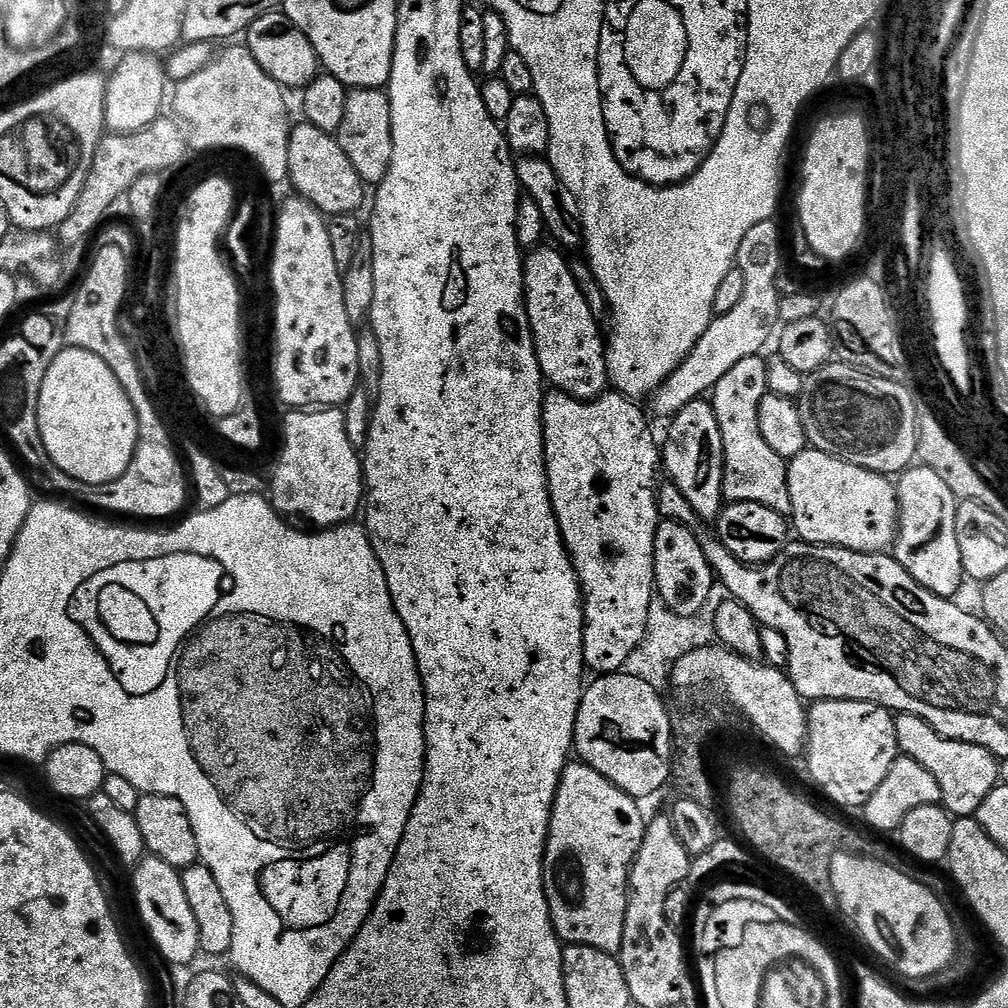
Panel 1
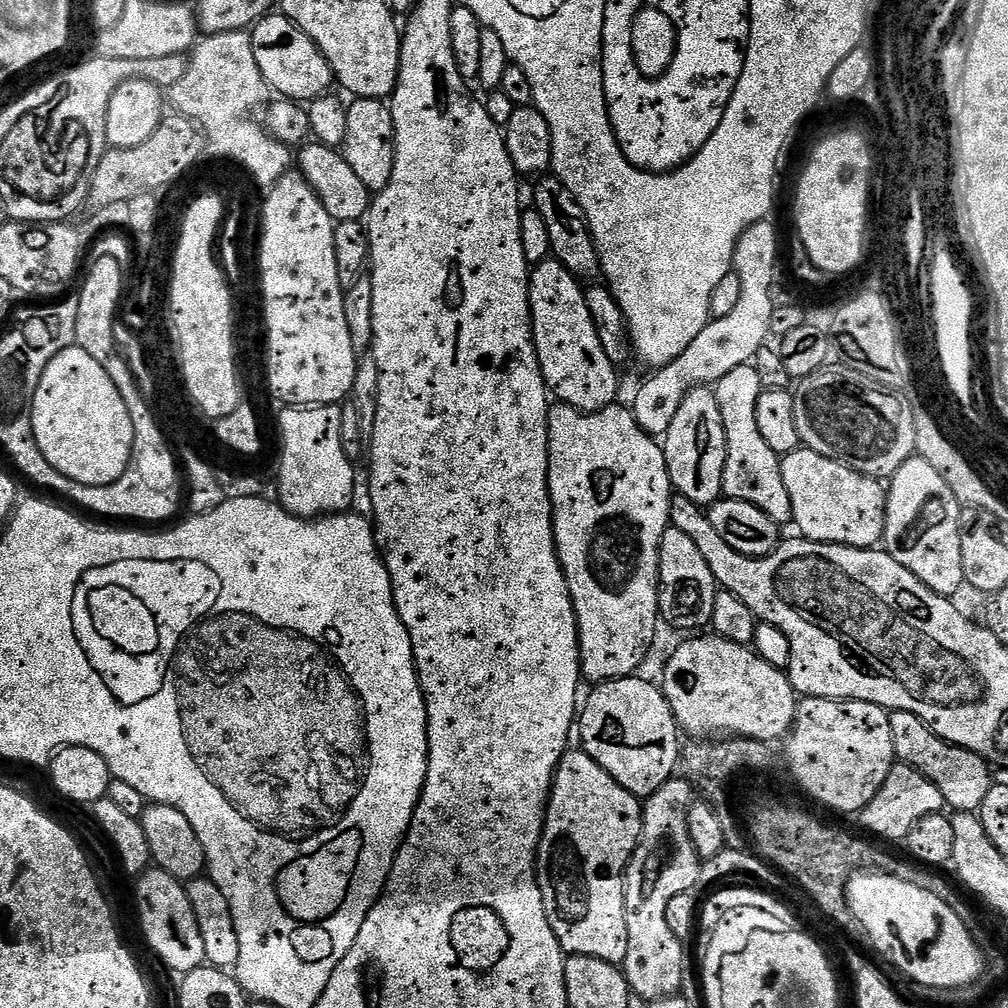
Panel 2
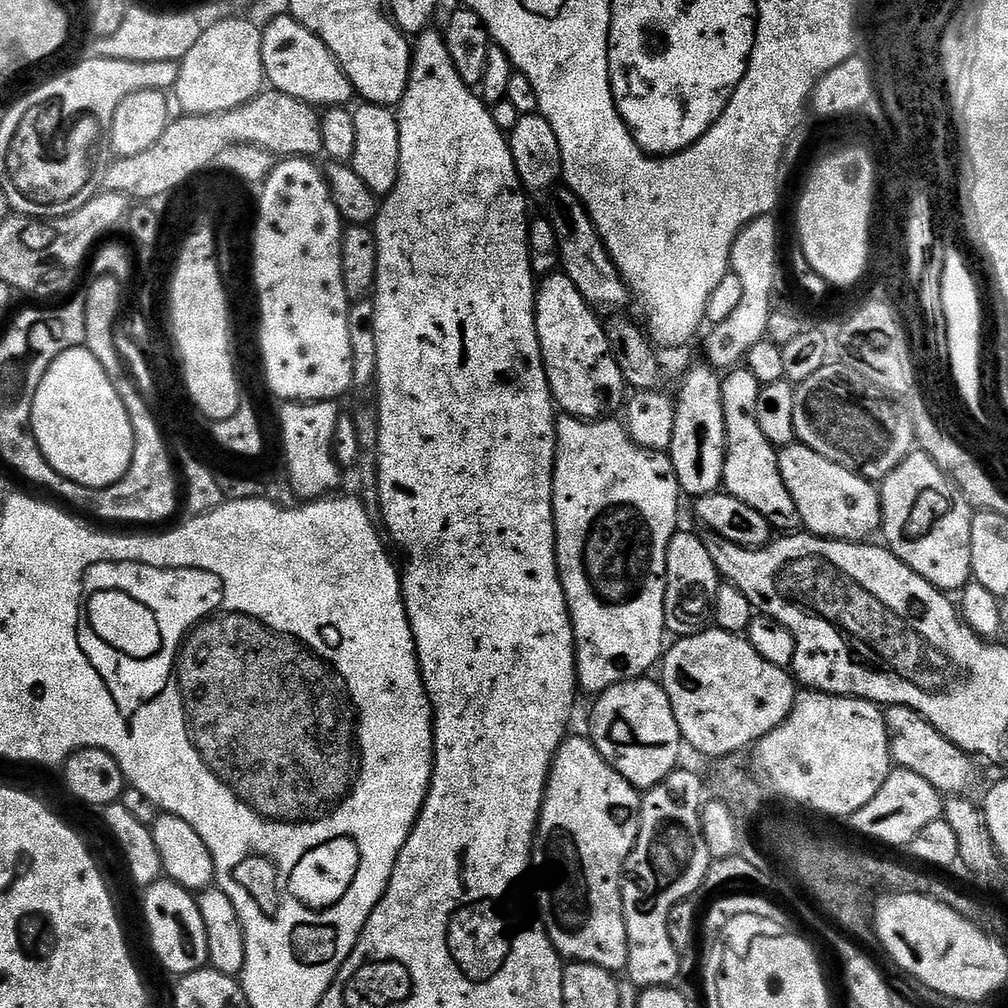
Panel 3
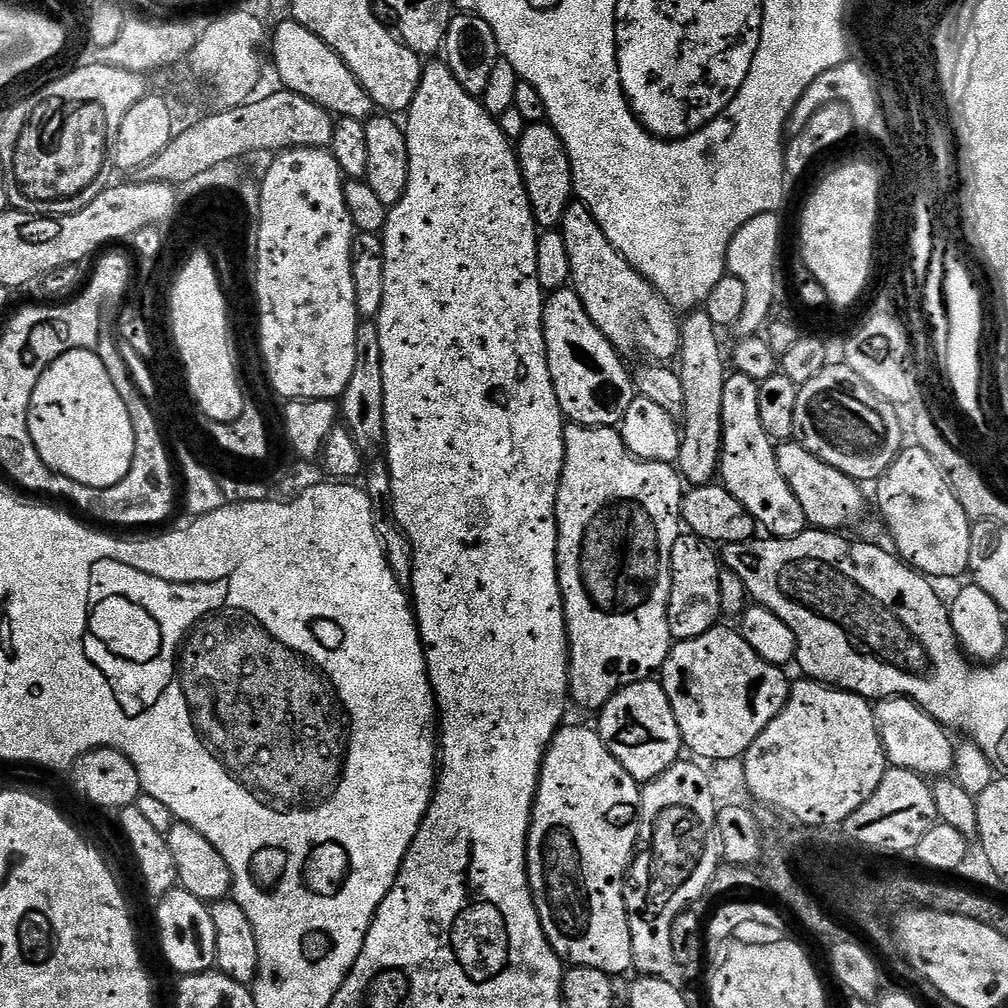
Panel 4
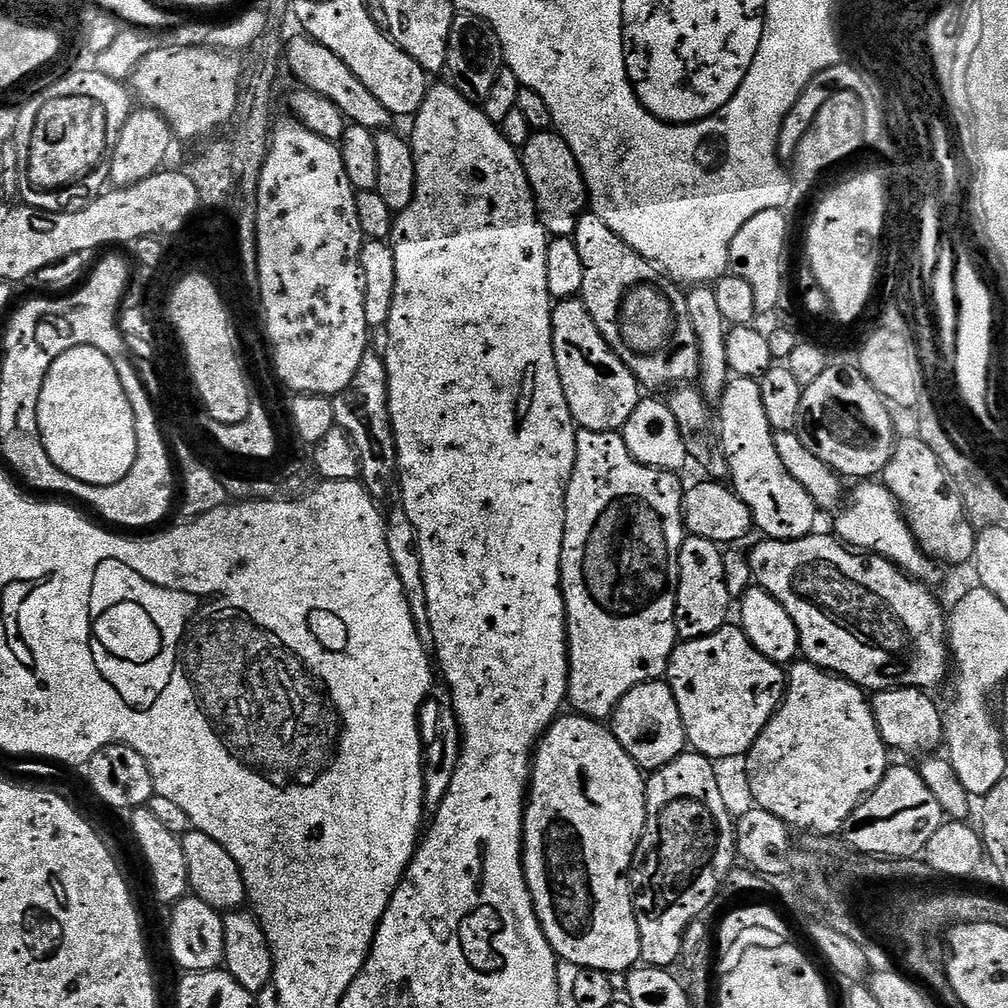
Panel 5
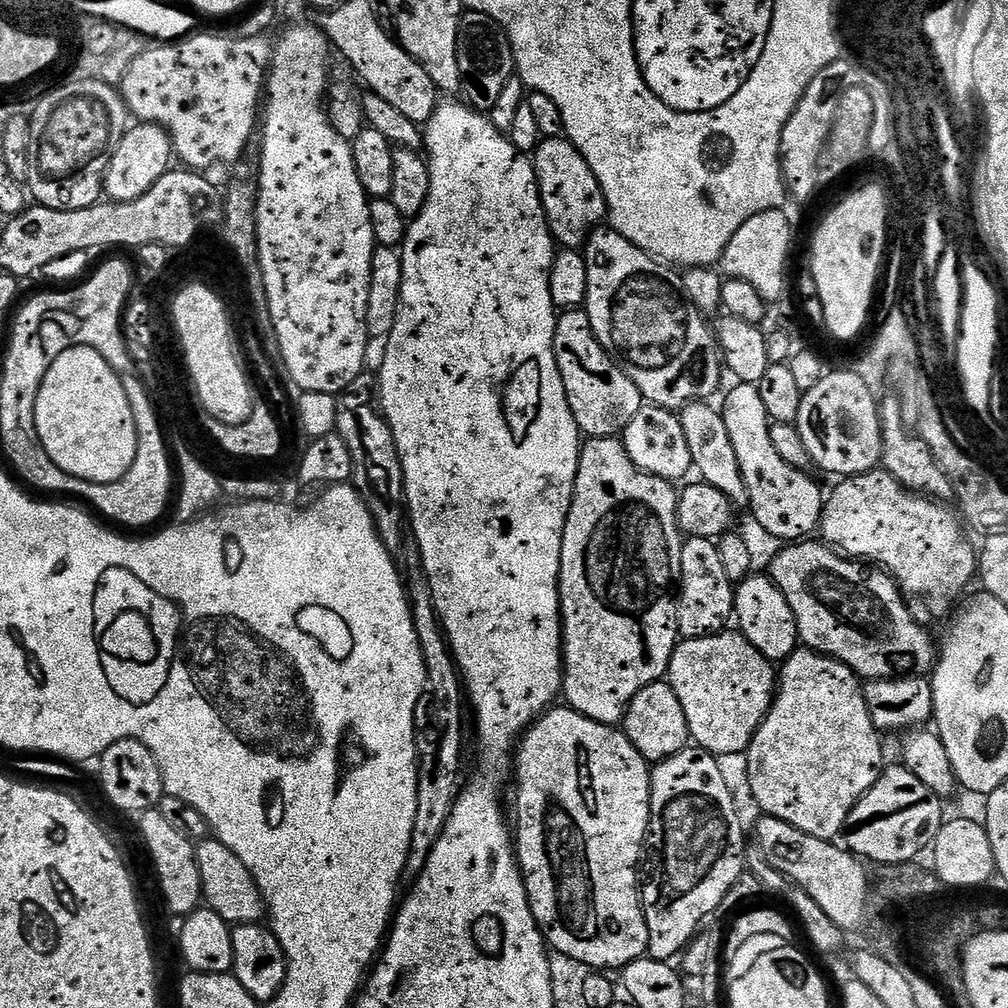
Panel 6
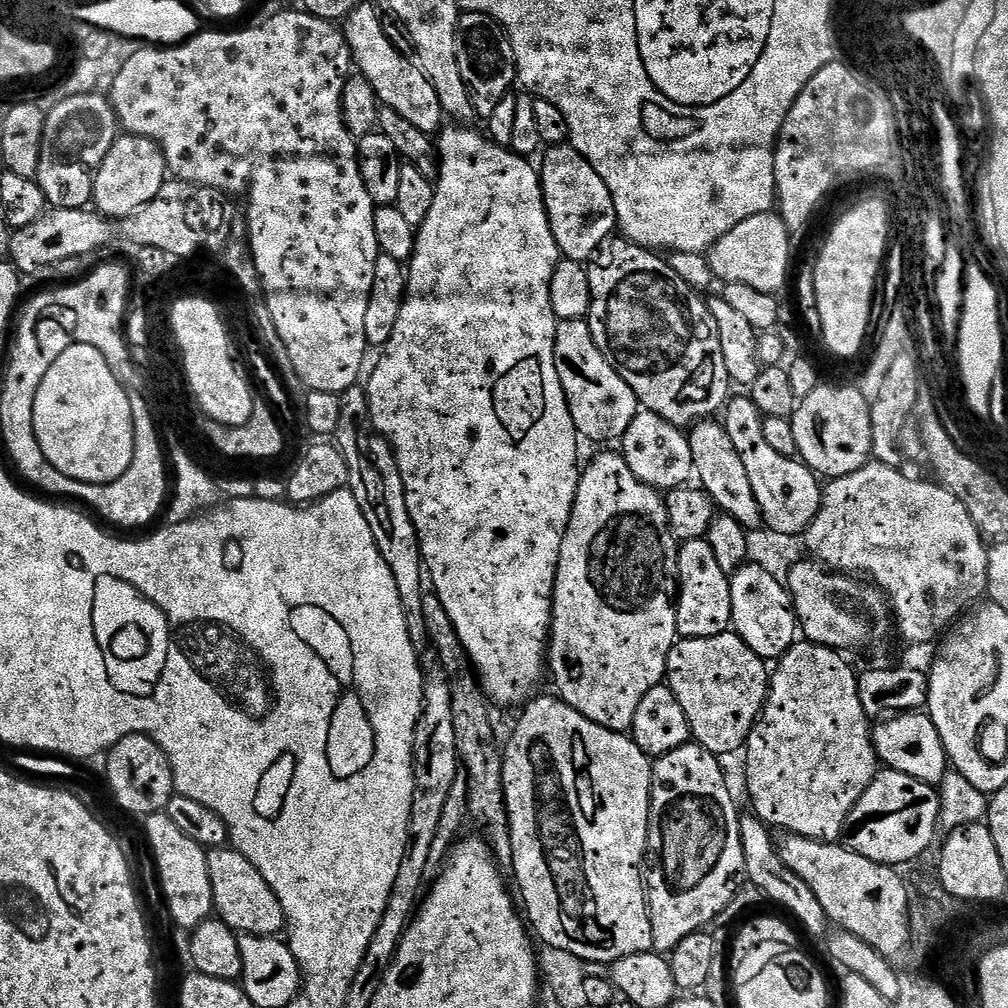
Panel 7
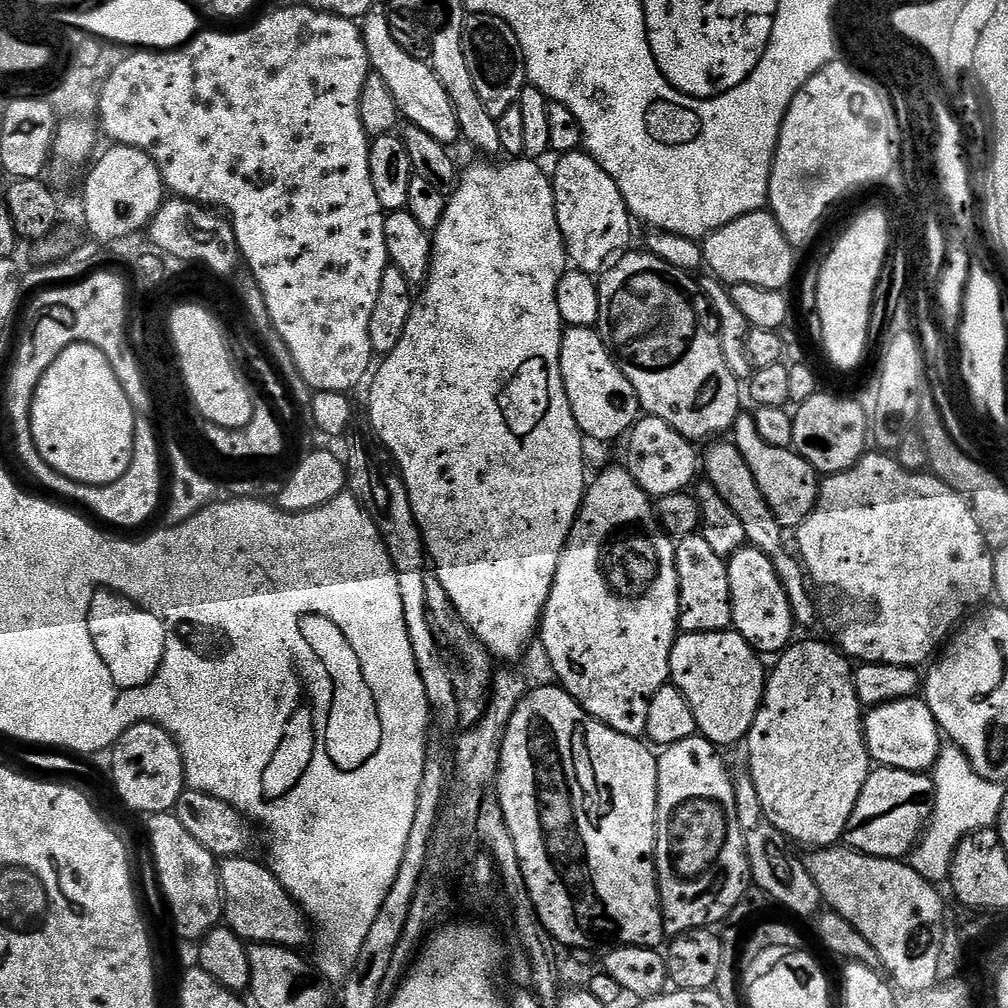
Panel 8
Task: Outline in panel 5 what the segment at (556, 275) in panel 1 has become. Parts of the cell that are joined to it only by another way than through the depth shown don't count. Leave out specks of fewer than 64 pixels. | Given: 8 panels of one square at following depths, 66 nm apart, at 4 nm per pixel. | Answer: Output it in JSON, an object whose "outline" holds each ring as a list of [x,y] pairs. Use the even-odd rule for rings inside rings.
{"outline":[[[583,299],[562,300],[553,307],[552,349],[572,419],[585,432],[620,432],[640,405],[642,386],[602,338]]]}

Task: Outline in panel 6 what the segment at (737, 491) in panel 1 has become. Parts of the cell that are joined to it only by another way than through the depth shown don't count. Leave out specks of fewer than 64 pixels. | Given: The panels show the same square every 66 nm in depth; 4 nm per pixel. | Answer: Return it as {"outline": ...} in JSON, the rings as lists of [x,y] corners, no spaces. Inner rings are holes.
{"outline":[[[737,383],[736,388],[728,392],[724,400],[722,415],[726,422],[726,434],[730,434],[730,446],[734,446],[734,454],[742,472],[744,486],[748,491],[747,503],[752,504],[752,512],[756,520],[772,536],[784,540],[780,542],[800,542],[817,531],[820,526],[820,513],[824,510],[825,497],[820,496],[820,488],[807,475],[807,471],[790,466],[774,450],[774,442],[770,442],[770,421],[766,414],[766,406],[762,403],[762,396],[758,394],[756,385]]]}

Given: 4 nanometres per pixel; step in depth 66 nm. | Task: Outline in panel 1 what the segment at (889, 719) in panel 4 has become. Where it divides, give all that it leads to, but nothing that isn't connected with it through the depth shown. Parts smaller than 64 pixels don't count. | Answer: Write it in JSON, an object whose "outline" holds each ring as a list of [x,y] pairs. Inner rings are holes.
{"outline":[[[914,714],[896,716],[896,733],[901,753],[914,758],[914,762],[931,774],[934,782],[938,782],[940,804],[953,817],[975,817],[978,806],[986,802],[986,794],[1000,783],[1000,761],[982,746],[946,738]]]}

